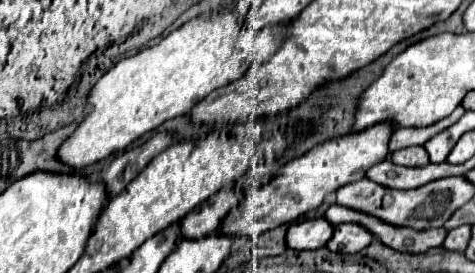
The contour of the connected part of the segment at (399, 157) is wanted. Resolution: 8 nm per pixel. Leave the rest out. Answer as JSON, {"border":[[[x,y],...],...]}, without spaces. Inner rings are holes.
{"border":[[[407,147],[407,149],[395,151],[391,155],[391,161],[403,167],[425,167],[429,163],[429,157],[423,147]],[[415,163],[423,163],[423,165],[415,165]]]}

